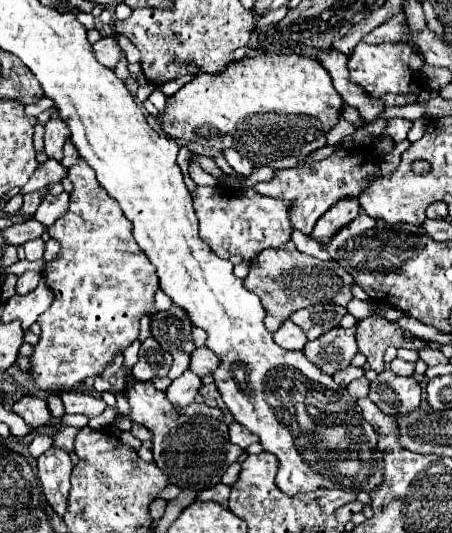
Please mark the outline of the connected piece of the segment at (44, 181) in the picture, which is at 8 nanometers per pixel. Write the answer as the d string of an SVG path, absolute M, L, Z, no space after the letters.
M47 159L47 161L39 167L39 171L33 173L33 177L29 179L26 185L21 189L20 193L27 194L39 191L39 189L43 189L43 187L51 187L51 185L59 183L65 175L67 175L67 169L65 169L59 161Z

